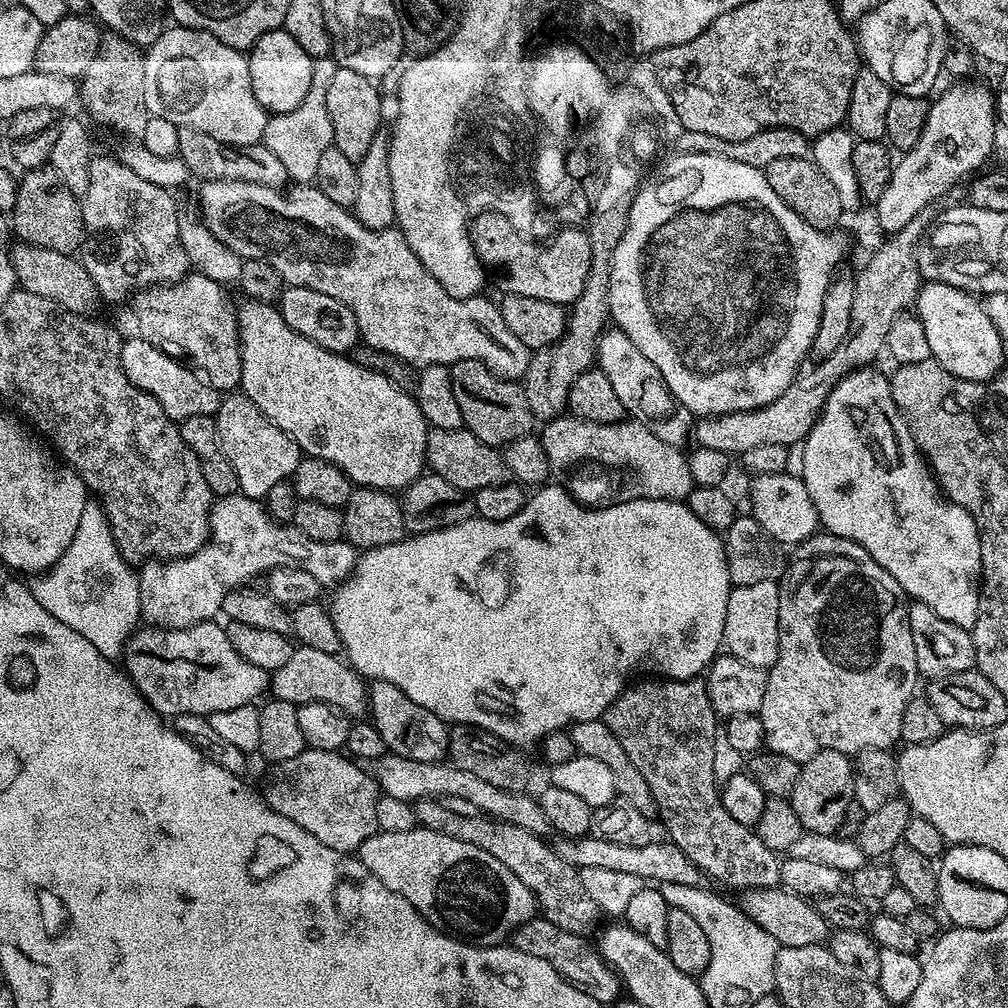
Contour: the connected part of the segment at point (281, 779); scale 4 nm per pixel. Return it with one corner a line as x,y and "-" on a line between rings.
305,747
298,758
286,758
286,762
271,769
262,795
282,818
298,822
302,830
314,834
330,850
352,854
378,831
378,802
382,793
375,775
362,768
365,767
340,752

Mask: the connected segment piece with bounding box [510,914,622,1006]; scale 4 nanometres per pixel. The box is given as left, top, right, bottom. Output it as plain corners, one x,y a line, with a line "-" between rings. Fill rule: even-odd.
537,914
512,931
510,944
511,947
522,950
522,954
531,954
534,958
550,962
560,976
565,976
574,987
590,994
590,998
602,1002
605,1006
615,1005
622,992
620,977
617,976
616,969
602,959
599,951
593,945
591,948
584,940
587,939
581,933
562,930
554,926
554,922

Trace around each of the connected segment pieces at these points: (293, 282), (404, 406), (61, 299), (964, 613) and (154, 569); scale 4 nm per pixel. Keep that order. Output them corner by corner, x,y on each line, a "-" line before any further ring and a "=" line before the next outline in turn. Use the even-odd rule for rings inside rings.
205,180
199,187
199,219
208,227
210,234
214,234
214,238
218,238
218,242
222,242
230,250
234,250
234,254
238,254
244,260
264,260
270,266
274,266
274,270
278,270
278,274
284,279
285,285
318,290
330,298
342,301
354,314
354,322
358,322
360,339
367,347
394,354
400,360
405,360
407,364
413,366
426,364
451,366
463,360
477,360
485,364
494,375
500,376
503,380
523,381
526,370
532,361
533,349
526,347
518,338
518,334
514,334
514,330
510,330
510,326
506,326
506,318
502,318
497,301
495,299
493,301
487,300
487,295
484,294
471,296
465,300
459,300
450,294
446,294
446,290
442,290
438,278
434,278
434,274
430,274
430,270
426,270
426,266
422,266
422,262
416,257
414,250
410,250
410,246
403,234
400,233
399,228
393,226
374,230
362,226
362,222
358,222
349,209
330,202
330,198
326,198
326,194
322,194
322,190
318,190
314,186
292,186
287,190
281,190
270,186
258,186
250,182
238,182
237,180
=
245,299
243,303
244,305
239,305
236,308
236,325
240,327
240,357
242,358
239,391
248,396
250,402
254,402
254,406
258,406
258,410
262,410
262,414
266,414
266,418
270,418
270,422
274,422
274,426
278,426
278,430
285,432
300,447
304,456
322,458
326,462
338,466
338,470
342,470
352,479
353,485
361,488
376,488
379,492
392,492
393,490
403,490
415,482
426,468
424,455
430,431
430,426
418,406
415,395
411,391
398,387
394,382
390,382
382,374
358,366
347,355
326,350
322,346
310,342
310,338
290,330
290,326
286,326
276,304
263,304
257,300
249,299
=
19,242
13,243
10,251
16,283
23,291
38,294
60,305
67,312
78,313
79,316
95,313
96,303
101,303
102,300
101,294
94,286
83,263
75,255
=
870,366
856,369
850,375
844,376
832,388
816,424
804,441
804,472
801,479
810,494
811,501
814,502
815,510
820,516
820,523
825,531
834,536
840,536
842,539
858,545
859,548
865,548
870,554
870,558
874,558
874,562
878,562
878,566
882,566
892,575
894,582
898,582
898,586
902,586
905,596
930,606
930,610
934,610
934,614
938,614
938,618
952,620
954,626
962,626
971,630
978,618
978,602
980,601
978,595
978,581
982,576
980,571
980,530
977,528
974,518
965,508
945,497
940,485
936,482
936,477
932,475
931,468
928,467
927,460
921,456
920,448
914,442
904,416
892,398
889,377
882,376
874,369
=
237,494
235,496
222,496
213,503
212,513
210,514
210,539
203,548
199,548
192,556
184,556
181,560
150,560
148,563
141,565
138,570
138,579
140,582
140,615
149,625
158,628
189,628
195,624
206,624
215,621
221,615
220,607
222,606
222,598
226,598
228,592
235,592
241,586
247,585
248,580
252,580
255,576
263,577
265,574
274,571
276,568
301,568
306,570
306,574
316,578
321,586
339,586
351,576
358,563
358,550
354,545
349,544
347,540
341,538
334,542
318,542
314,538
310,538
308,534
302,534
302,530
297,528
293,523
276,523
269,514
265,505
259,499

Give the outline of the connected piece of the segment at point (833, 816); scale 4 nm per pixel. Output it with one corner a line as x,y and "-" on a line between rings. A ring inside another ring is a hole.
821,748
818,754
803,761
800,765
798,783
794,785
790,802
805,832
827,836
839,833
842,822
846,818
846,810
854,803
856,781
854,764
847,752
839,752
833,748

